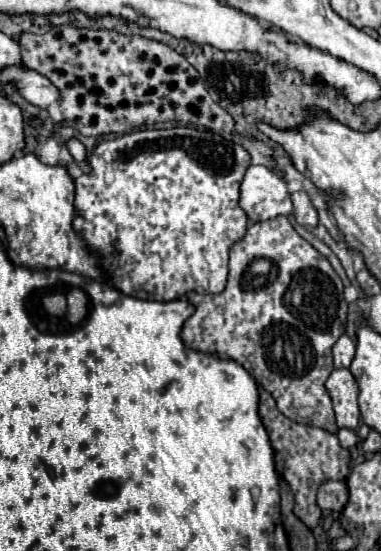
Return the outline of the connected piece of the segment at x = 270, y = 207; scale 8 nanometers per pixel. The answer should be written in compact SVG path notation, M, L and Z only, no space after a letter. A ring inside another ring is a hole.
M251 165L241 183L241 207L251 221L265 221L293 211L285 181L263 165Z

